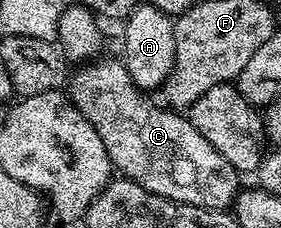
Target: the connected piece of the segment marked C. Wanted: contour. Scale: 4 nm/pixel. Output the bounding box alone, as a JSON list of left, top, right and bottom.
[71,60,239,210]

